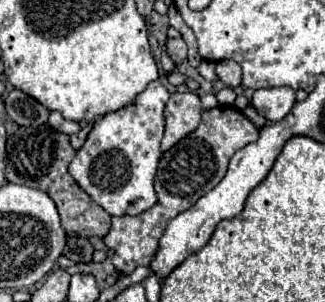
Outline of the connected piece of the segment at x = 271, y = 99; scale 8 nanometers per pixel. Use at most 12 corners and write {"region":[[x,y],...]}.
{"region":[[290,86],[258,88],[250,104],[272,122],[296,102]]}

